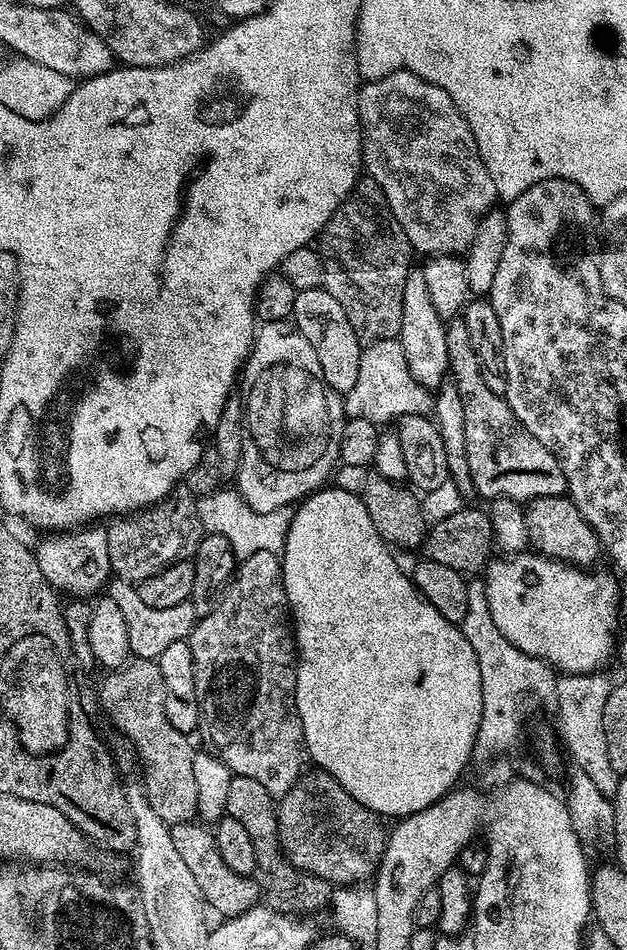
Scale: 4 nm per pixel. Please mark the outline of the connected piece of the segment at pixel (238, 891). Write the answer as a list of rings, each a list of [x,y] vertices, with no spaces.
[[[189,822],[171,825],[170,829],[174,847],[187,865],[187,869],[191,871],[191,876],[198,882],[204,903],[212,908],[221,908],[229,917],[256,906],[262,892],[261,885],[256,885],[252,876],[239,876],[237,872],[230,870],[230,866],[222,862],[222,854],[218,854],[215,835],[203,827],[207,828],[203,823]]]

